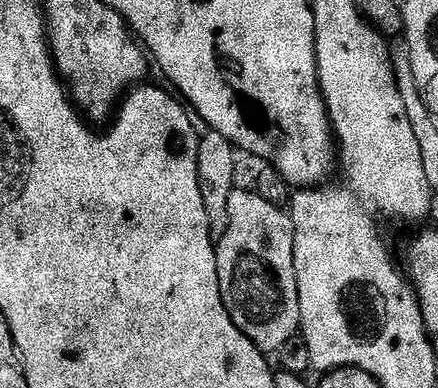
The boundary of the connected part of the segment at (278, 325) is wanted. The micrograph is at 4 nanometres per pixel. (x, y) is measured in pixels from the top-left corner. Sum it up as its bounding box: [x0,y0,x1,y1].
[216,186,300,354]

